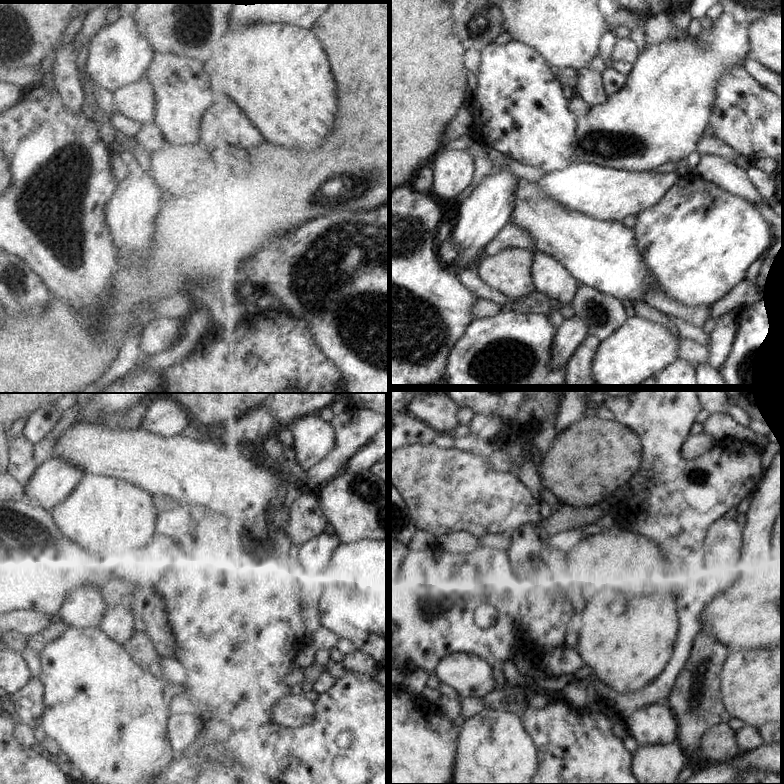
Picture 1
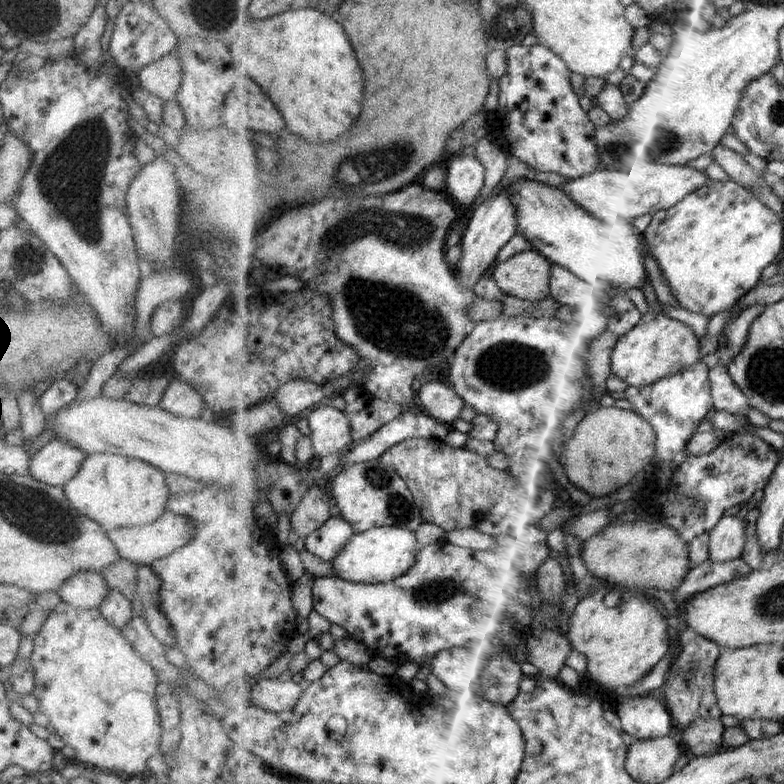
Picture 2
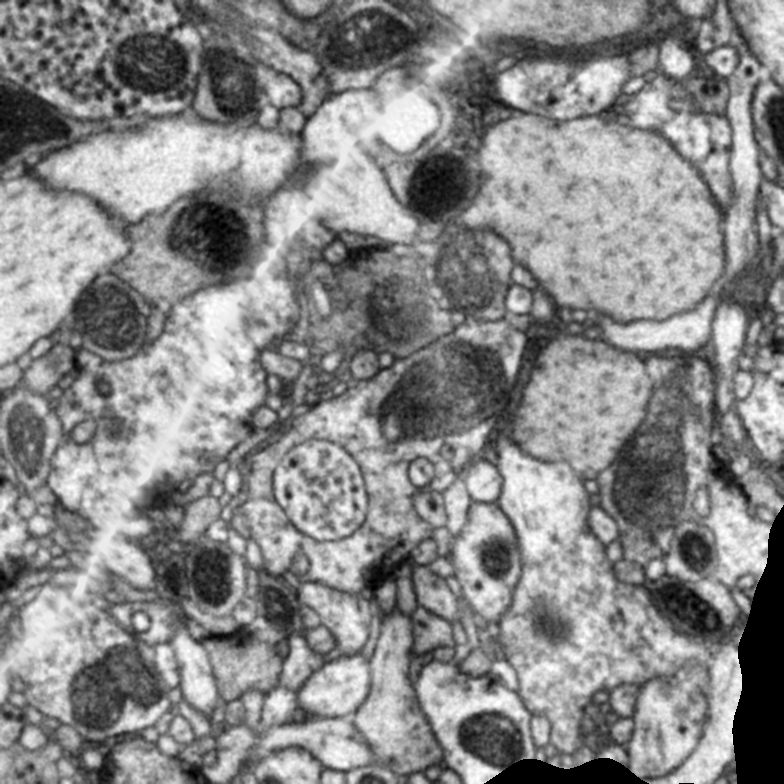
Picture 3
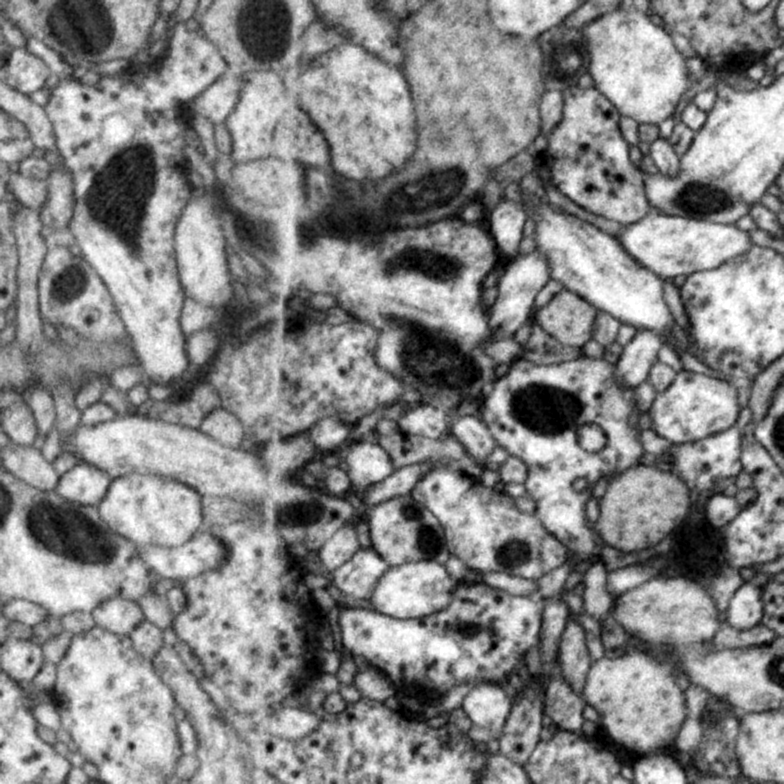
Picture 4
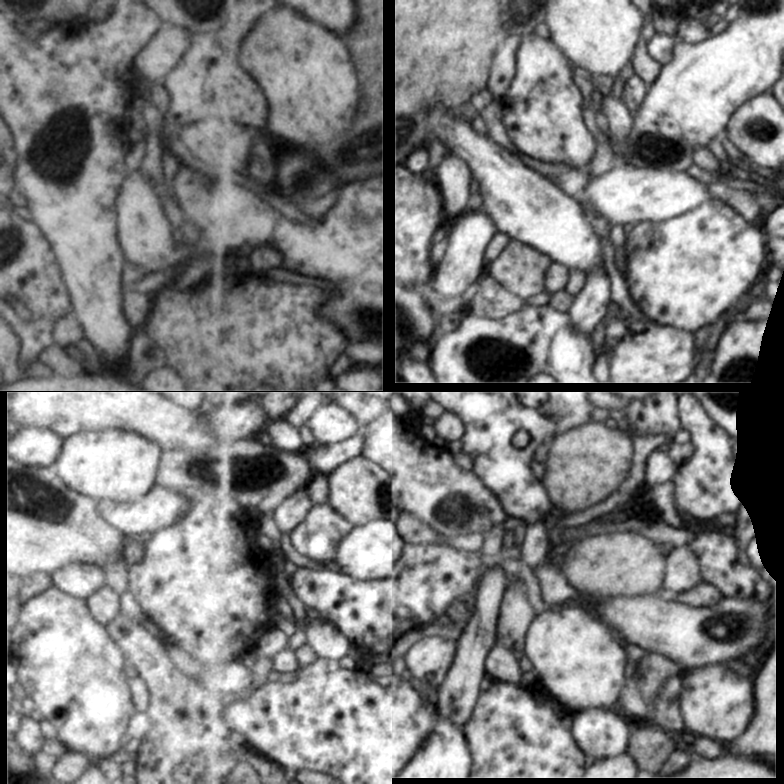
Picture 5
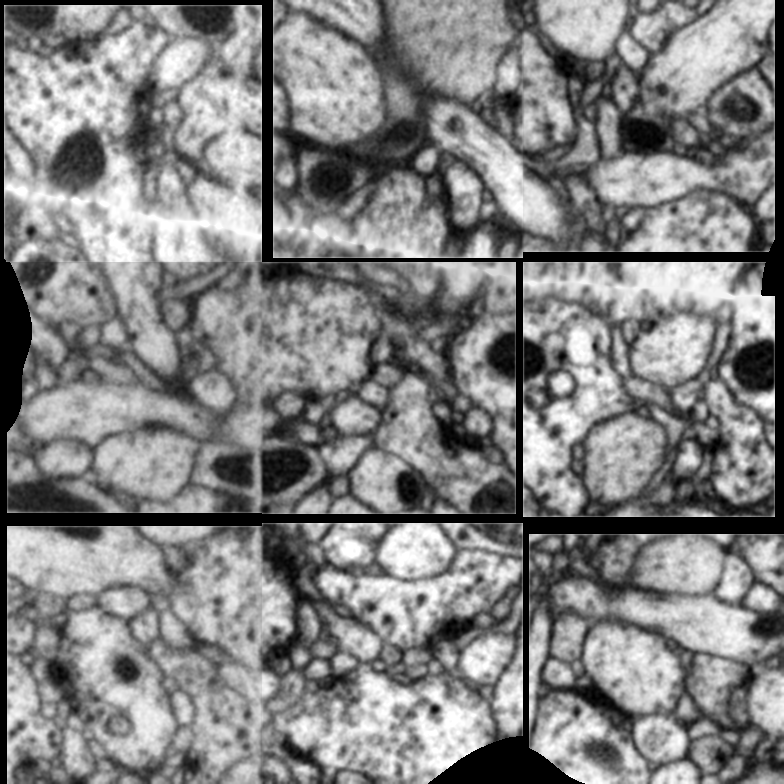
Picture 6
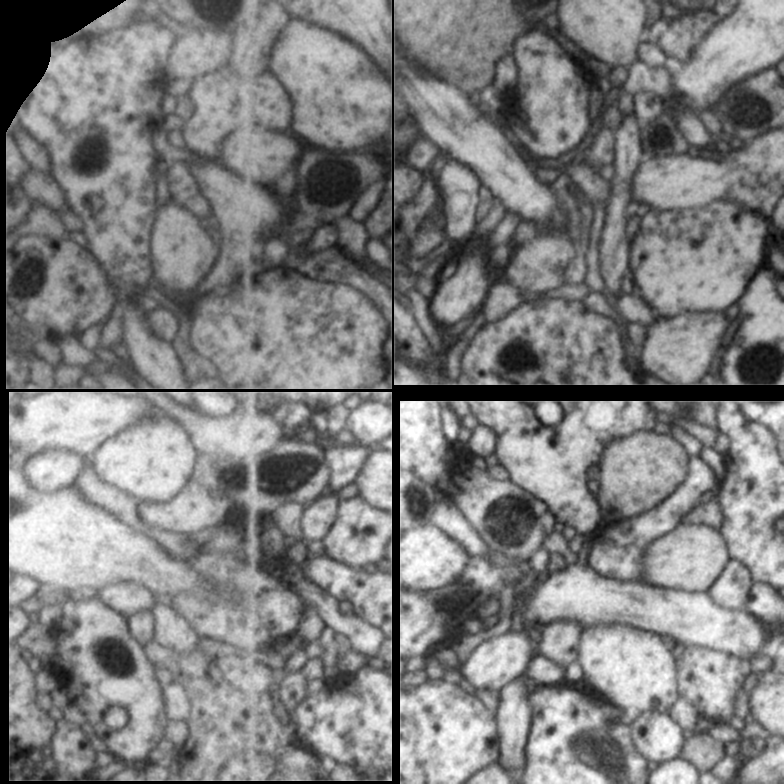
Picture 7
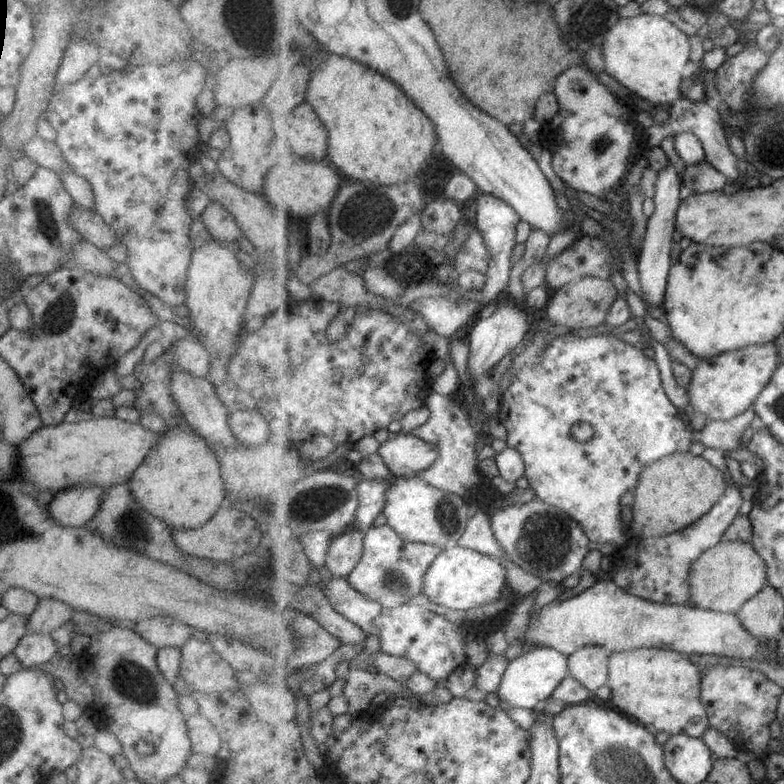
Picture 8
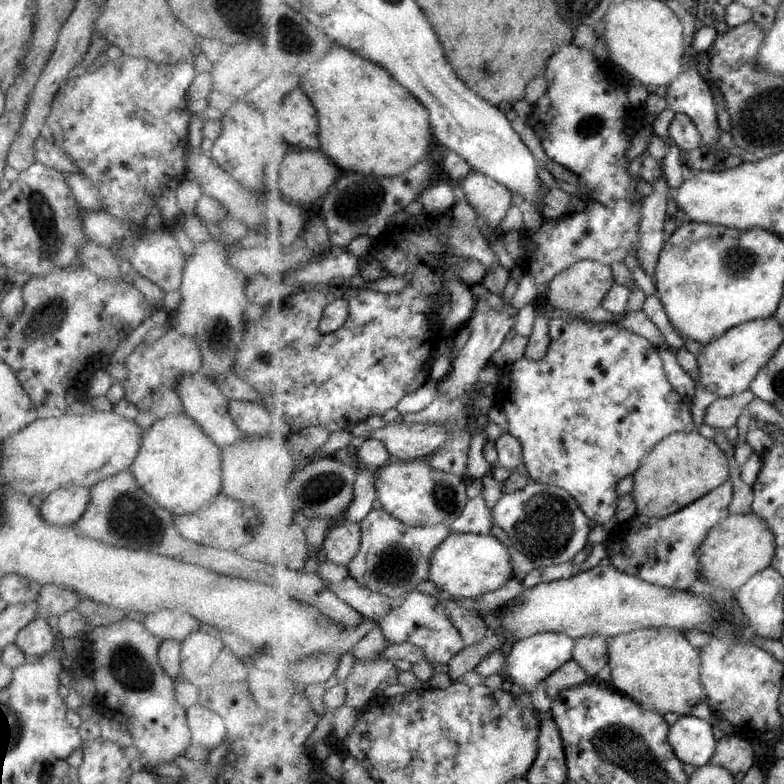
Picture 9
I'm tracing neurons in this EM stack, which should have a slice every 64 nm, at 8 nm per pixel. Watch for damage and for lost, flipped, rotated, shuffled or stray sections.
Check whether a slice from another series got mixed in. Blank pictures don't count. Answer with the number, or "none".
3

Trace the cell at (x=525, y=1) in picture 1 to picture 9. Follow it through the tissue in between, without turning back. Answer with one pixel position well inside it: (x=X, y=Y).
(x=644, y=37)

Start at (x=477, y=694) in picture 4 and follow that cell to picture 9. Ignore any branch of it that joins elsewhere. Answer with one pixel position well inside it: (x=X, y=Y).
(x=532, y=660)

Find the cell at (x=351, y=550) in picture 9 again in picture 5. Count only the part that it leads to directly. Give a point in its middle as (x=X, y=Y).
(x=292, y=513)

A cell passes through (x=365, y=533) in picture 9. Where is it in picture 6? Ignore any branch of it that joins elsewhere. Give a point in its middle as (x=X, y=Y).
(x=352, y=543)

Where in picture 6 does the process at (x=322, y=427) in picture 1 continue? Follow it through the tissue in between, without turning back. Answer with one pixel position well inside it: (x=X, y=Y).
(x=354, y=417)

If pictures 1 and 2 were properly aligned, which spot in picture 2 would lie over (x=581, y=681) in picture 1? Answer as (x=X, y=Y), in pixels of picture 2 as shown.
(x=572, y=670)

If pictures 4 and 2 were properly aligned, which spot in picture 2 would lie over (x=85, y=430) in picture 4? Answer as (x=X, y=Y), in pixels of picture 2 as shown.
(x=51, y=410)

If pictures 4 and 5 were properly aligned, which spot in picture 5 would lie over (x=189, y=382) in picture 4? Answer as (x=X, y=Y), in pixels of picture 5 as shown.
(x=126, y=340)

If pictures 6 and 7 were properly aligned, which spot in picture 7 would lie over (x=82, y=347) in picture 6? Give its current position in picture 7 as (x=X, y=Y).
(x=73, y=353)

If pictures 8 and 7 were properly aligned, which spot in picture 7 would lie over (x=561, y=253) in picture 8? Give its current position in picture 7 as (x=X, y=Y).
(x=523, y=217)

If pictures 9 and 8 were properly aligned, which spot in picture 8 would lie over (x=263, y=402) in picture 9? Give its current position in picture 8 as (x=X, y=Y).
(x=267, y=413)

